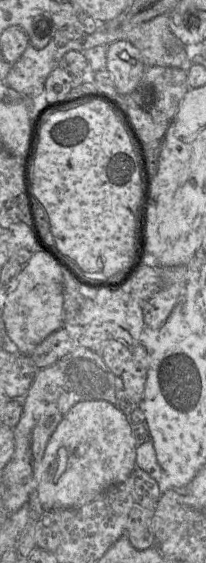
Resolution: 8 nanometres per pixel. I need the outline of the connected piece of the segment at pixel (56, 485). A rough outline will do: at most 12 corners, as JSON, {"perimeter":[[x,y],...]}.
{"perimeter":[[76,403],[51,435],[44,510],[92,502],[136,468],[131,421]]}

